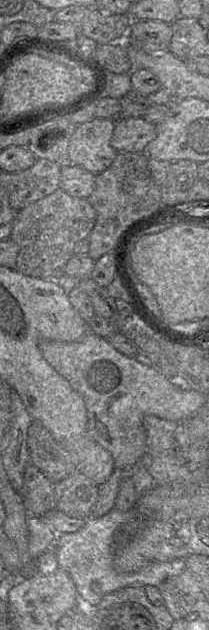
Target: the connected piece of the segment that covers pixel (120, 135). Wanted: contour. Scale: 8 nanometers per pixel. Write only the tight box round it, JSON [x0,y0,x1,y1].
[111,117,156,153]

